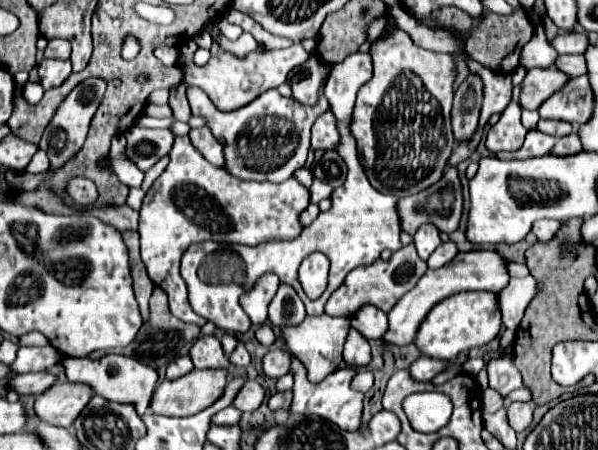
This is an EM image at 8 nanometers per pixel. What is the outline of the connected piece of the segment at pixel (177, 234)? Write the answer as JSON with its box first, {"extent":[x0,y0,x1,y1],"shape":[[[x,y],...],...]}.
{"extent":[140,135,310,325],"shape":[[[188,135],[176,137],[176,143],[170,151],[170,163],[166,171],[156,179],[152,189],[146,193],[142,209],[140,209],[140,251],[142,261],[148,269],[150,279],[162,287],[168,293],[170,299],[170,311],[178,319],[186,323],[204,325],[206,319],[200,319],[188,303],[186,295],[186,283],[180,277],[180,257],[182,253],[192,245],[200,241],[216,241],[216,243],[242,243],[242,245],[258,245],[262,241],[270,239],[294,239],[302,231],[300,213],[308,207],[310,193],[304,185],[300,185],[294,177],[286,179],[284,183],[268,183],[268,181],[242,181],[234,175],[228,175],[226,171],[210,165],[196,147],[192,147],[192,141]]]}

